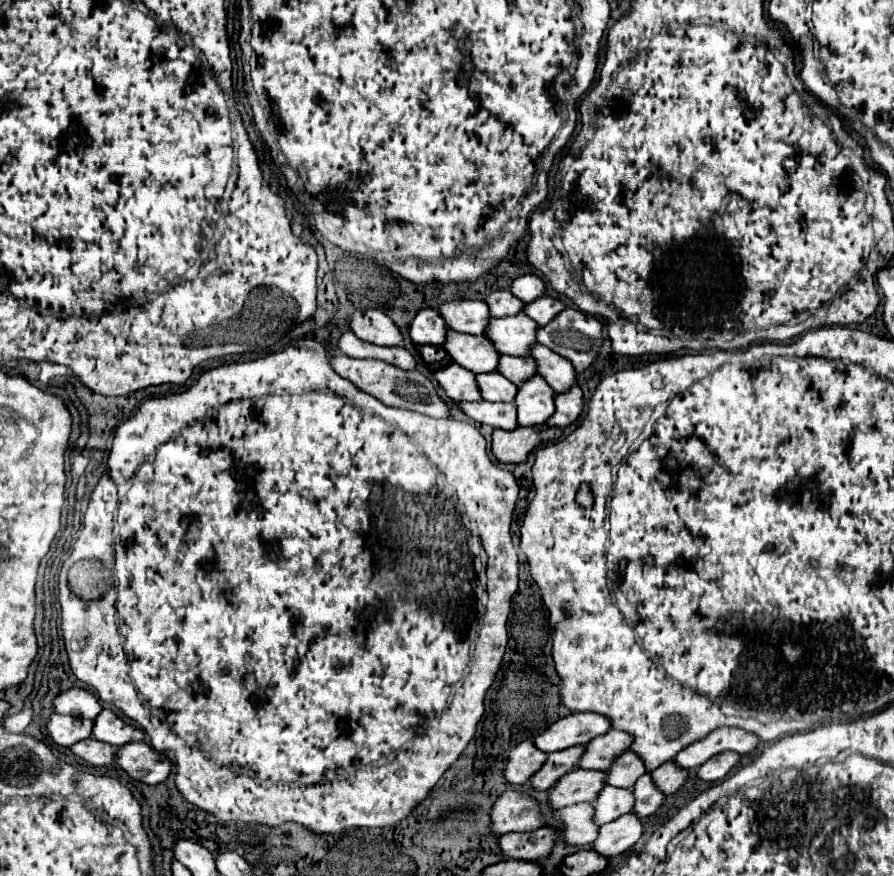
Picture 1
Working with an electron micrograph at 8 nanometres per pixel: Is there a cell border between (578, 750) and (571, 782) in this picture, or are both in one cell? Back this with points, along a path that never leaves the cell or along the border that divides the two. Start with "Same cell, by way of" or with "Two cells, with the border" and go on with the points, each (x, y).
Two cells, with the border (548, 792), (554, 785), (556, 785), (556, 783), (564, 775), (566, 775), (566, 773), (571, 773), (572, 771), (575, 771), (577, 768)

